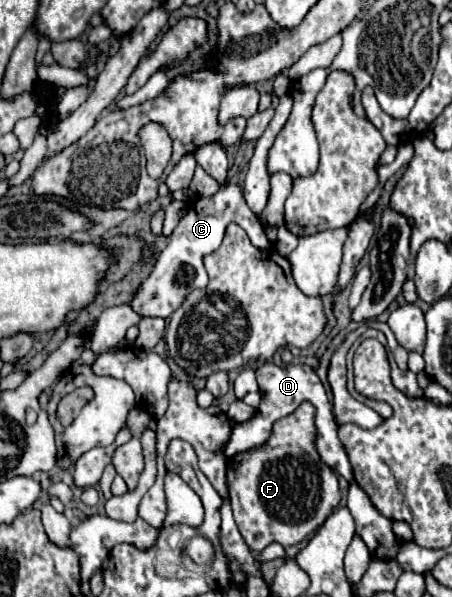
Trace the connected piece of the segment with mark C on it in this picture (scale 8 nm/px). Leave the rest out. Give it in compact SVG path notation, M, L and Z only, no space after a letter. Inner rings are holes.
M226 183L220 191L212 197L198 197L180 219L178 227L174 229L168 247L158 255L156 267L146 281L142 281L140 289L134 293L130 305L144 317L170 317L172 311L184 301L188 291L196 287L206 287L208 275L204 269L204 257L214 253L224 237L224 229L228 223L238 223L250 237L252 245L258 249L270 249L272 243L266 237L264 225L256 213L250 211L246 205L242 187L236 183Z

